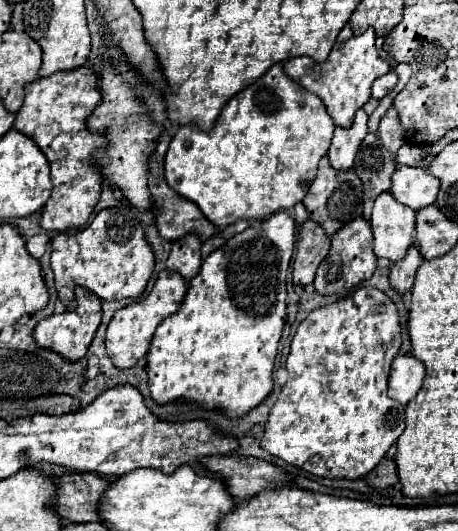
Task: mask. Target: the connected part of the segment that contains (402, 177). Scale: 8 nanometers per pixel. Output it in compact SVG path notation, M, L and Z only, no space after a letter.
M397 167L393 173L393 185L391 193L393 197L411 207L411 209L421 209L431 203L435 203L439 191L439 179L433 177L429 171L423 167Z

